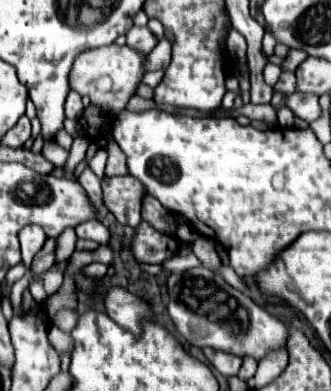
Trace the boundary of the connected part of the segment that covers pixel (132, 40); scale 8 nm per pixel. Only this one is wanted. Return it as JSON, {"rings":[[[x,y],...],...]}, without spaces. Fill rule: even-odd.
{"rings":[[[133,27],[127,33],[127,45],[141,51],[141,53],[149,53],[155,45],[157,45],[157,37],[151,33],[151,29],[145,27]]]}

